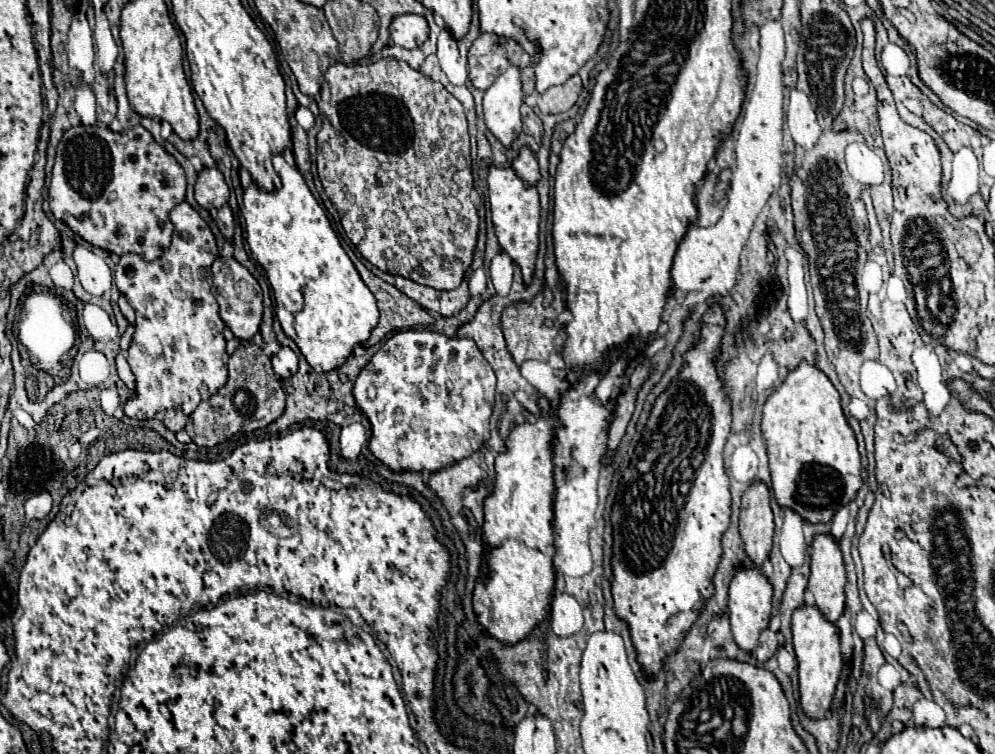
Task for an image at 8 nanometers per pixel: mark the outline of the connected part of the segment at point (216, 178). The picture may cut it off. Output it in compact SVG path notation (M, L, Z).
M204 168L196 180L196 200L204 208L220 208L228 202L228 184L218 168Z

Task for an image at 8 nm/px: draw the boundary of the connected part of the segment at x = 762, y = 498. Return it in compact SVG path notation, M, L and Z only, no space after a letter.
M762 480L752 482L742 496L740 536L744 540L746 554L756 566L760 566L768 558L774 538L770 492Z

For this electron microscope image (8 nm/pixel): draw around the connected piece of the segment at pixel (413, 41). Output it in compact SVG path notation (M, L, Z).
M402 14L390 24L390 38L402 48L418 48L428 38L428 24L424 16Z

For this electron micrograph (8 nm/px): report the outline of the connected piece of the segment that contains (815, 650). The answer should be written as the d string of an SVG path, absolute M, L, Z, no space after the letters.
M804 604L792 614L792 636L794 652L798 658L798 678L800 678L800 702L804 712L810 718L824 718L842 674L842 652L840 652L840 634L836 624L832 624L814 604Z

